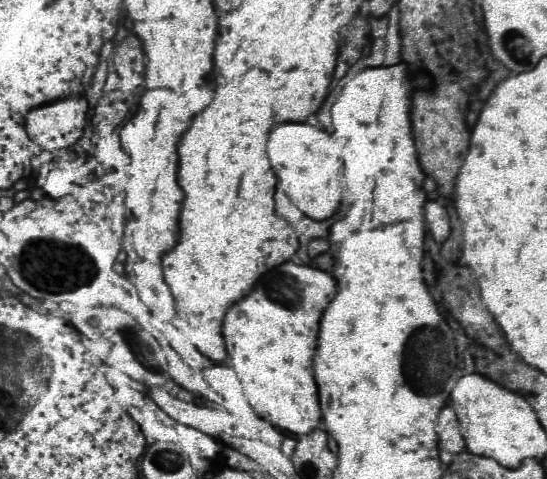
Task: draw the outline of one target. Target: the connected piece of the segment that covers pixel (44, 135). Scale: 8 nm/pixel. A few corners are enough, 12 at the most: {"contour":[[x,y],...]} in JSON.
{"contour":[[69,97],[27,113],[25,131],[45,151],[83,135],[87,99]]}

